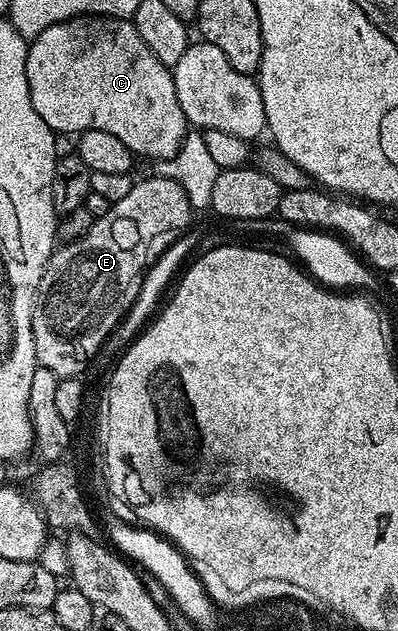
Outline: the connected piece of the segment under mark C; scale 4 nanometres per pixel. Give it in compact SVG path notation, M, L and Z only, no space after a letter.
M78 18L64 20L55 26L47 26L47 30L43 30L43 34L32 37L28 50L27 86L31 94L31 106L35 106L35 114L39 114L39 118L43 118L43 122L47 122L47 126L54 134L62 134L61 132L80 134L87 130L104 130L105 133L112 134L114 138L119 138L119 142L123 142L123 146L127 146L133 151L134 157L146 156L147 159L153 160L152 162L170 159L180 150L187 133L187 121L177 97L172 71L166 64L159 62L159 58L155 58L155 54L151 54L151 50L147 50L147 42L143 42L143 38L139 38L139 30L135 30L135 26L128 19Z

